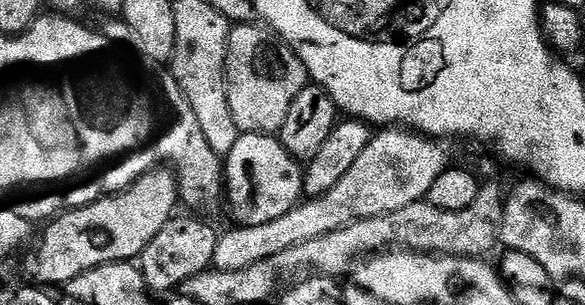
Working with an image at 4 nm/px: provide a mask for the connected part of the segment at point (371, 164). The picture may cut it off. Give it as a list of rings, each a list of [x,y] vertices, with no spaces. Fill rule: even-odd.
[[[388,126],[377,131],[372,140],[355,160],[354,166],[336,185],[330,186],[326,194],[313,196],[296,205],[282,218],[274,218],[274,222],[262,222],[262,226],[232,226],[229,232],[220,232],[220,240],[214,246],[213,265],[218,270],[246,270],[246,266],[254,266],[254,262],[268,260],[272,256],[282,254],[282,250],[290,250],[290,246],[302,246],[302,242],[310,242],[314,238],[322,238],[322,234],[330,234],[334,230],[342,230],[356,220],[374,218],[382,214],[390,214],[394,210],[402,210],[402,206],[410,206],[425,199],[434,186],[434,178],[450,167],[448,152],[441,141],[436,138],[421,136],[419,132],[405,130],[399,126]]]

